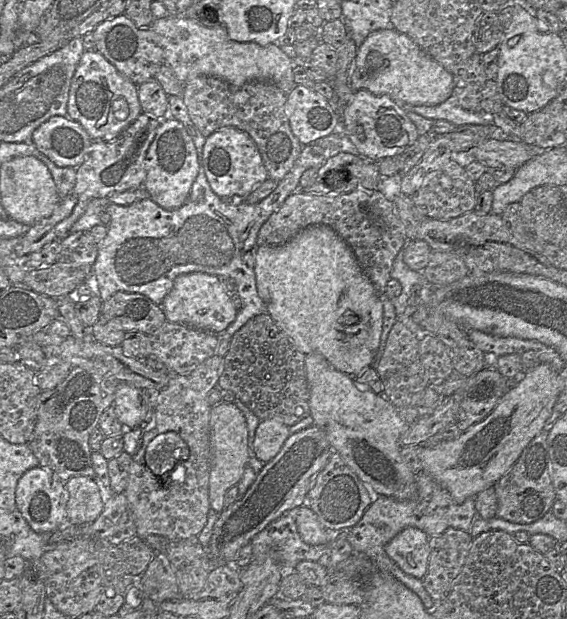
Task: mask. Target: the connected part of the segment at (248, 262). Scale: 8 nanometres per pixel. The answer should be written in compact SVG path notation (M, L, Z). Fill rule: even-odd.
M335 91L328 101L338 115L333 132L304 145L293 167L263 200L255 204L230 204L212 191L206 178L202 163L206 137L190 119L183 97L168 95L168 108L163 119L176 119L184 125L197 151L199 172L187 201L175 210L166 210L151 198L128 206L110 203L105 207L111 221L107 227L106 237L98 244L97 258L92 266L101 301L105 302L115 293L123 291L142 294L155 304L162 305L179 275L201 272L218 278L228 277L235 282L237 293L242 299L242 307L234 322L226 329L231 331L229 336L233 336L253 317L267 313L266 304L258 294L255 276L257 237L260 228L270 215L281 207L286 198L299 189L300 177L304 171L312 167L321 167L330 157L340 152L359 155L345 134L345 124L340 119L341 101ZM316 145L324 149L322 155L312 153L312 148Z

